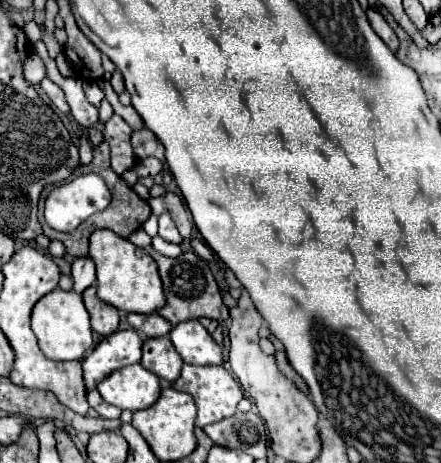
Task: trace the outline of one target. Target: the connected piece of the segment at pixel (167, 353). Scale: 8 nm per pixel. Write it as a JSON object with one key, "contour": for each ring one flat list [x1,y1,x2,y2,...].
{"contour":[[158,337,158,339,144,341,140,365,144,369,156,373,160,379,174,383,180,377,180,369,184,365,184,361,182,361,182,357,178,357,178,351,174,349,174,345,168,337]]}

